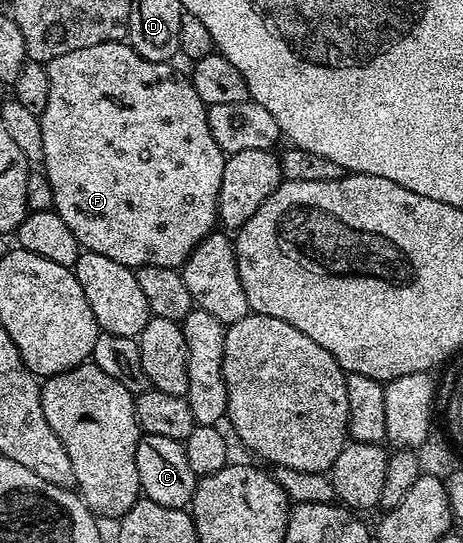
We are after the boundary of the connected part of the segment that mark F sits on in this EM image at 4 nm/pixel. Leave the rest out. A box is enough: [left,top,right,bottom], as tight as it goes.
[39,42,226,270]

